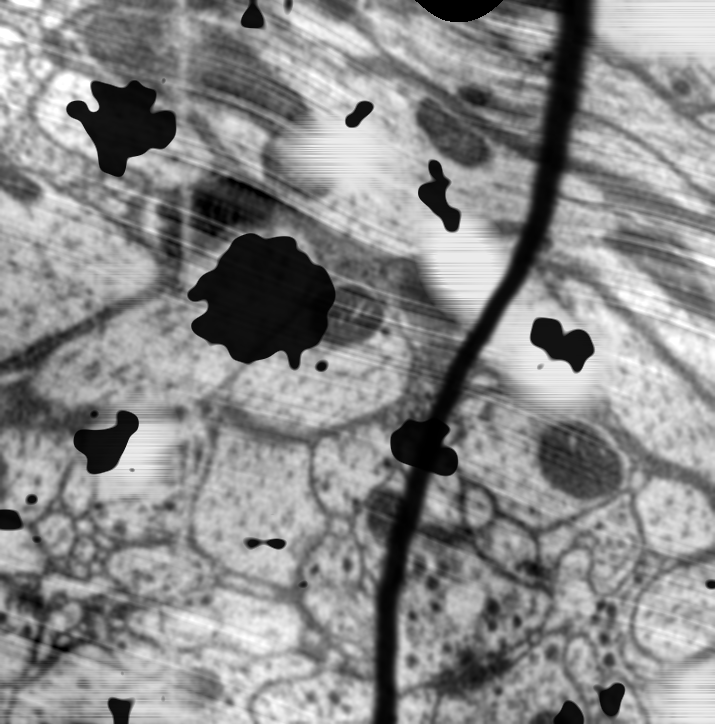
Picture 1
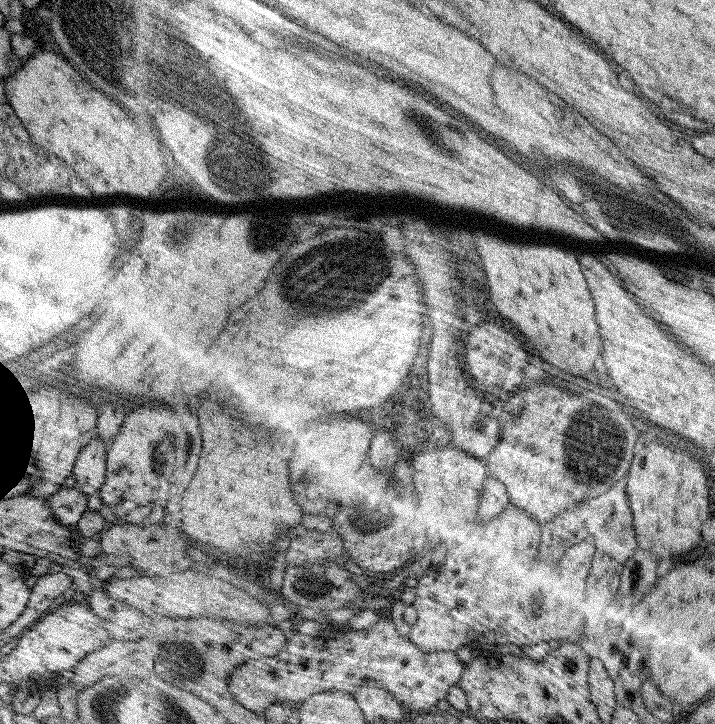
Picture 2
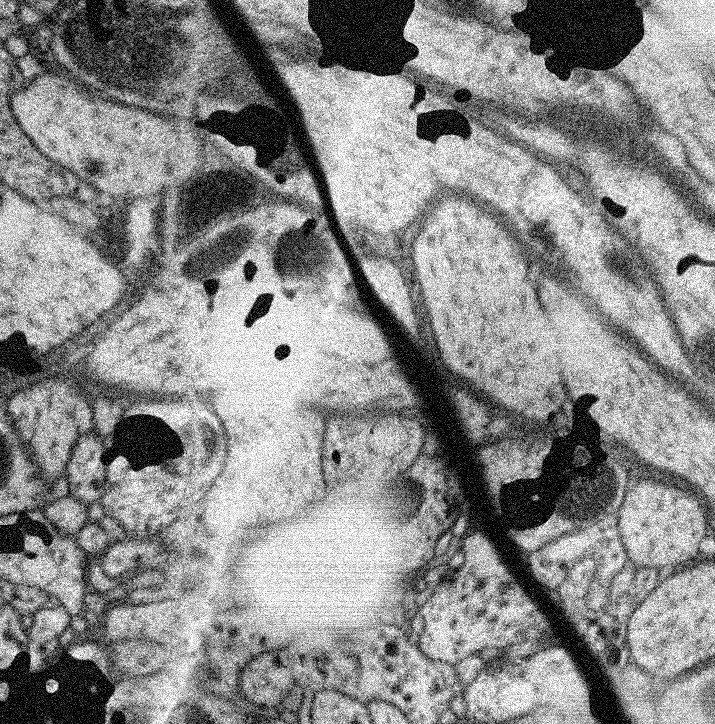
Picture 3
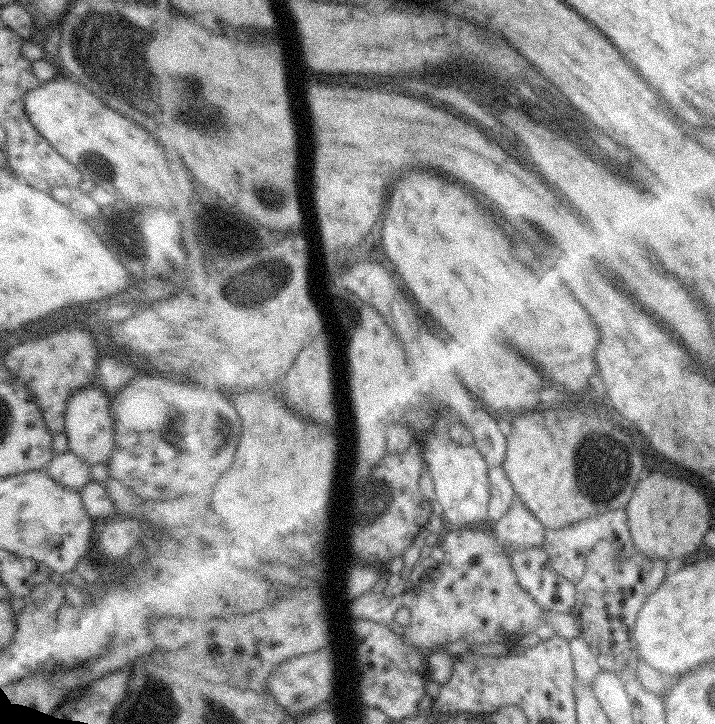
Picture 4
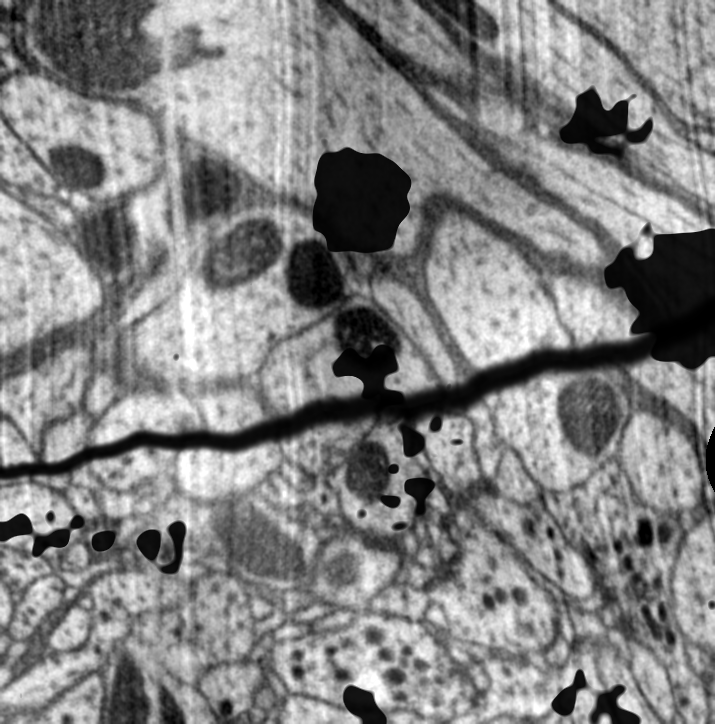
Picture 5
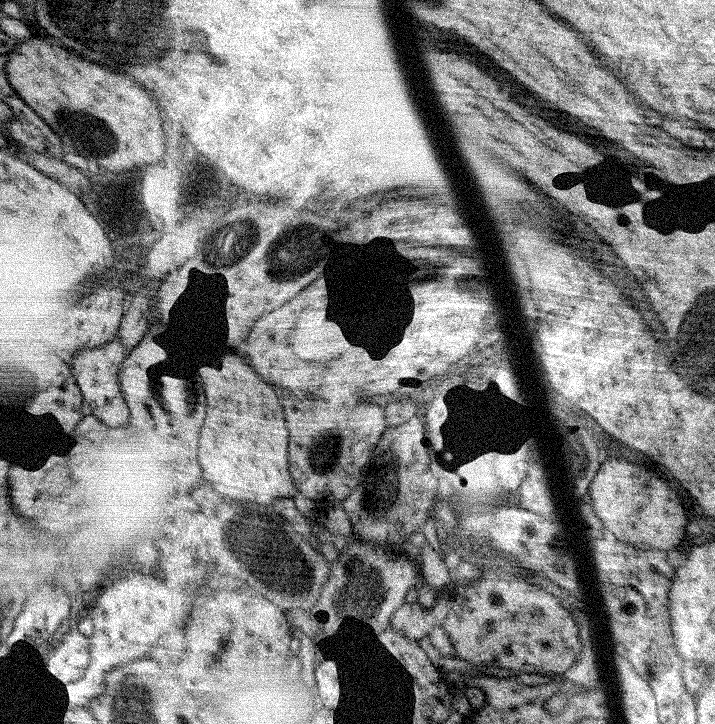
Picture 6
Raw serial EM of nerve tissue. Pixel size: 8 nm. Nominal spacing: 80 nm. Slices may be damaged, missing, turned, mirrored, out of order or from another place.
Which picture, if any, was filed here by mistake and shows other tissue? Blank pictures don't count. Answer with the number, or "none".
none

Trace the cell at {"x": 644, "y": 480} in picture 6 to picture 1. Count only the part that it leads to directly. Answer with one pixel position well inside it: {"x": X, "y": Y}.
{"x": 679, "y": 518}

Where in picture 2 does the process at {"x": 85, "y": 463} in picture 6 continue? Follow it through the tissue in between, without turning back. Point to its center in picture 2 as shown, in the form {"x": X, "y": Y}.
{"x": 16, "y": 523}

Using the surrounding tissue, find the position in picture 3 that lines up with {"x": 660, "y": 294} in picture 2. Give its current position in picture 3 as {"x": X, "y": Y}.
{"x": 635, "y": 325}

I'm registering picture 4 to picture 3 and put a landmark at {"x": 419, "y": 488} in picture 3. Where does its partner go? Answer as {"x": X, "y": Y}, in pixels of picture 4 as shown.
{"x": 389, "y": 491}

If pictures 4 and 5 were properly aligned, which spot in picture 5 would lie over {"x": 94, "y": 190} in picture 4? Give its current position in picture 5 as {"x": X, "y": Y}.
{"x": 83, "y": 199}

